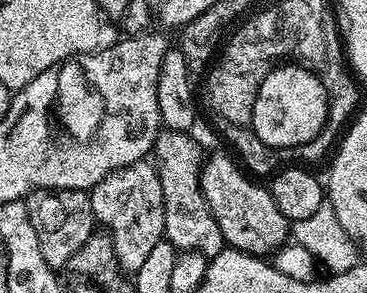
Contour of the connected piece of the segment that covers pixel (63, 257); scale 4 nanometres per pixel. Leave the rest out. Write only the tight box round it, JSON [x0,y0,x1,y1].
[24,190,96,272]

